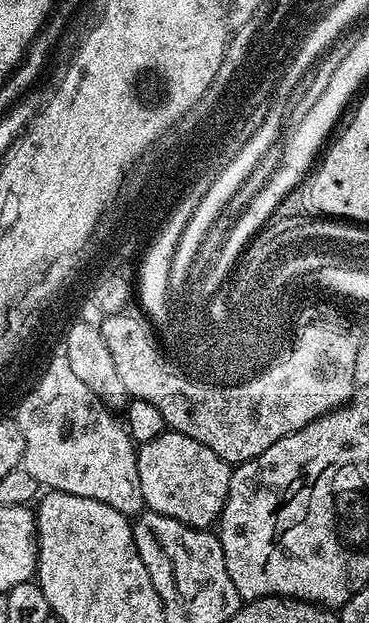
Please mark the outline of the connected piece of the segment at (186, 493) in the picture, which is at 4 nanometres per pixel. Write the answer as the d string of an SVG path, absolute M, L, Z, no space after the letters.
M165 429L153 440L139 444L136 464L147 510L205 529L211 528L224 512L233 468L225 459L218 457L214 449L202 445L202 441Z

